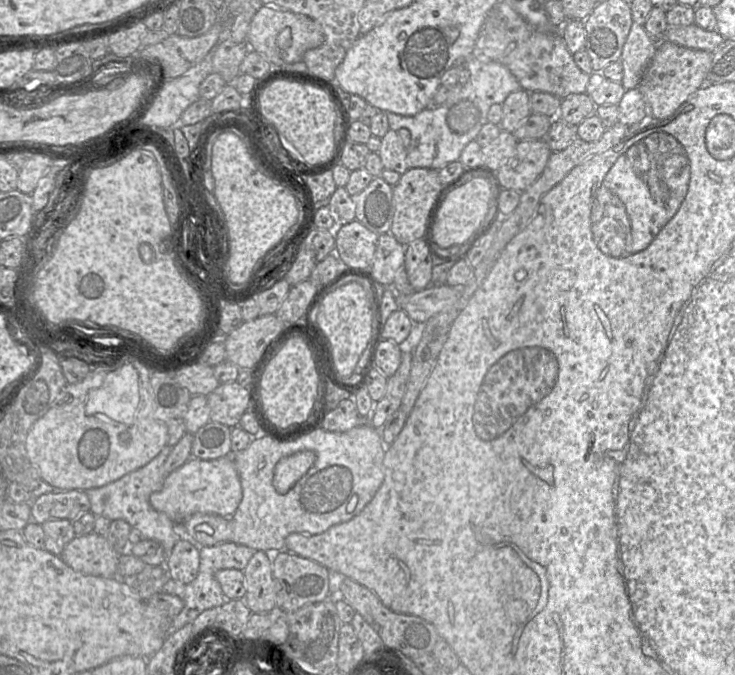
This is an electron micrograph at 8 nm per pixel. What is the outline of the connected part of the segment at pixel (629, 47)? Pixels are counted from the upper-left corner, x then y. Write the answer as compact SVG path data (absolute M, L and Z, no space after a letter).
M634 22L620 59L624 68L621 83L626 90L638 87L657 46L658 43L647 33L644 26Z

